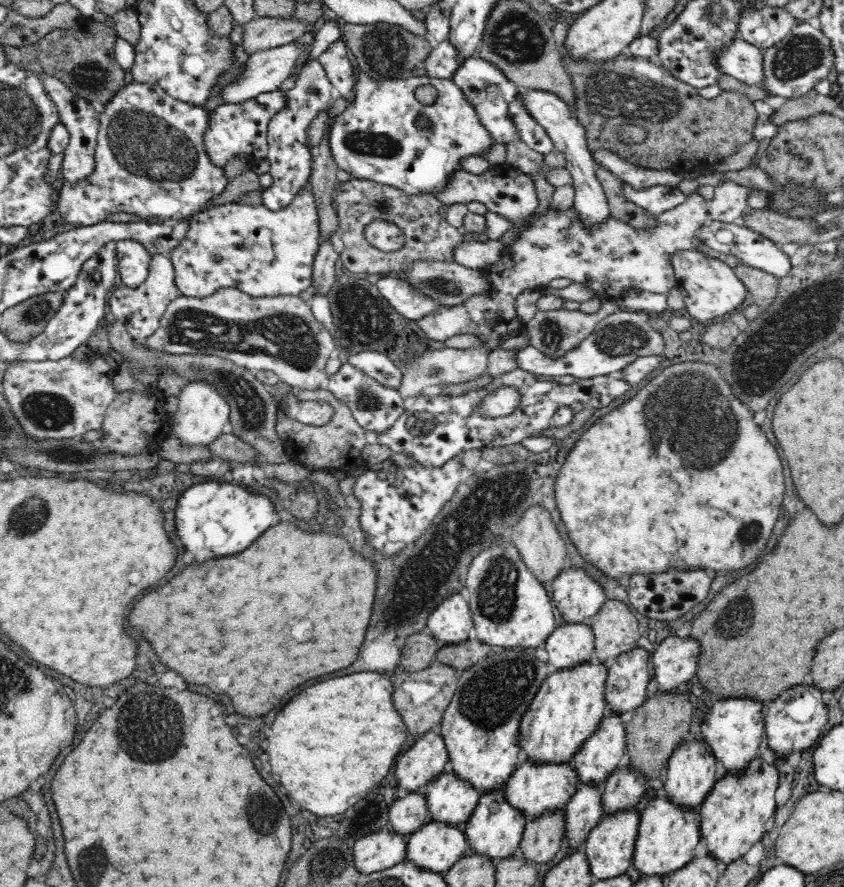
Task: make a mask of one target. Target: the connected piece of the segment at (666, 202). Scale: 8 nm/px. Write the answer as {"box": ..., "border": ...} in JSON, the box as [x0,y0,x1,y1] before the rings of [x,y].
{"box":[623,182,686,216],"border":[[[624,182],[623,195],[630,201],[649,214],[656,216],[682,204],[686,200],[686,193],[683,193],[678,187],[671,188],[668,186],[652,186],[652,188],[644,188],[637,190],[630,183]]]}

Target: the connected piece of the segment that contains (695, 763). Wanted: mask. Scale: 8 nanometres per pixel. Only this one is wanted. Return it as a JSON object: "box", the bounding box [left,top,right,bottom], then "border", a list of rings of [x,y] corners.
{"box":[664,740,717,808],"border":[[[705,740],[683,741],[680,746],[676,746],[676,750],[672,752],[672,756],[668,758],[666,770],[664,770],[664,790],[667,799],[675,802],[678,806],[684,808],[698,808],[713,790],[716,776],[717,759],[711,753],[709,746]]]}

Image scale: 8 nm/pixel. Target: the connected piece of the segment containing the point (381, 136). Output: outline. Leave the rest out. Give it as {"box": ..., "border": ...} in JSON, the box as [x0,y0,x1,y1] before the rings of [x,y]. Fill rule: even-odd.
{"box":[329,71,497,196],"border":[[[363,71],[359,72],[355,79],[356,98],[354,98],[352,102],[342,104],[343,111],[335,118],[335,121],[329,128],[329,147],[335,163],[339,169],[343,169],[348,172],[351,179],[372,180],[374,182],[379,182],[381,185],[393,186],[394,188],[403,190],[406,194],[431,194],[432,196],[435,196],[438,192],[444,192],[444,190],[446,190],[446,186],[449,184],[449,181],[453,178],[453,175],[457,172],[457,170],[463,170],[460,162],[462,162],[464,158],[468,158],[468,156],[482,157],[484,156],[484,152],[486,152],[492,144],[497,143],[494,141],[494,137],[490,137],[488,129],[484,128],[484,125],[480,125],[480,119],[476,117],[476,112],[472,107],[472,104],[468,102],[468,100],[464,97],[462,90],[460,90],[460,87],[458,87],[452,79],[432,78],[428,76],[408,77],[405,79],[380,79],[372,78],[372,76],[364,73]],[[423,84],[430,84],[430,86],[434,86],[438,93],[438,98],[436,98],[434,104],[430,104],[430,106],[420,104],[420,102],[418,102],[415,98],[414,89],[418,86],[422,86]],[[420,115],[424,115],[424,117],[430,121],[430,126],[428,126],[428,128],[420,128],[415,125],[415,120],[417,119],[417,116]]]}

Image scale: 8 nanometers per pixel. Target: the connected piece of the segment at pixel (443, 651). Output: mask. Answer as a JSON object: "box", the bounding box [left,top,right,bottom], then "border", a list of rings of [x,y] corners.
{"box":[436,639,492,673],"border":[[[467,639],[460,643],[460,645],[440,646],[440,650],[436,652],[436,662],[452,666],[460,673],[484,661],[492,650],[492,647],[480,640]]]}

